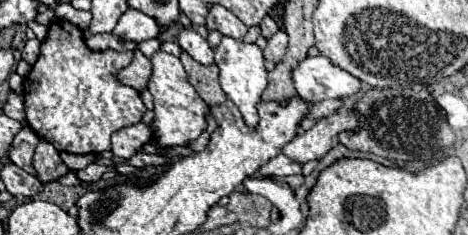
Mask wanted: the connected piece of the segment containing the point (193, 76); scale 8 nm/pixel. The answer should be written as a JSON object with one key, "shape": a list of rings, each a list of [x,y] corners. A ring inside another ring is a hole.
{"shape":[[[186,51],[180,55],[180,61],[188,73],[190,85],[196,89],[196,93],[206,101],[208,107],[220,105],[224,101],[222,87],[218,83],[218,67],[216,65],[202,65],[194,61]]]}

